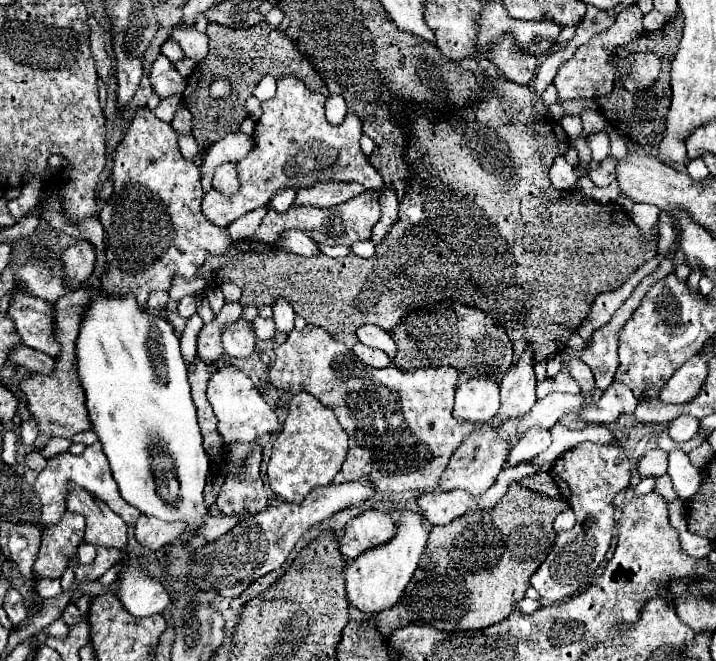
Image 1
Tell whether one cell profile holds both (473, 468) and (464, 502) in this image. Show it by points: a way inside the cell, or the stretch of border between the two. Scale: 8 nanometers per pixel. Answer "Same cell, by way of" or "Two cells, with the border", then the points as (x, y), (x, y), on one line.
Two cells, with the border (437, 490), (445, 492), (464, 490), (470, 495), (483, 495), (496, 482), (500, 471), (503, 471), (503, 468), (507, 466)

